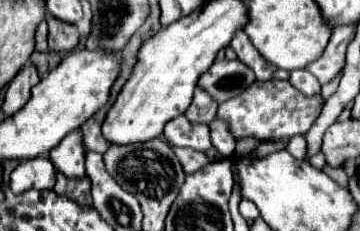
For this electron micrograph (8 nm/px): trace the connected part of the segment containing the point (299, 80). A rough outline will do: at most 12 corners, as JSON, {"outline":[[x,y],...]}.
{"outline":[[292,70],[290,84],[306,96],[320,94],[308,70]]}

